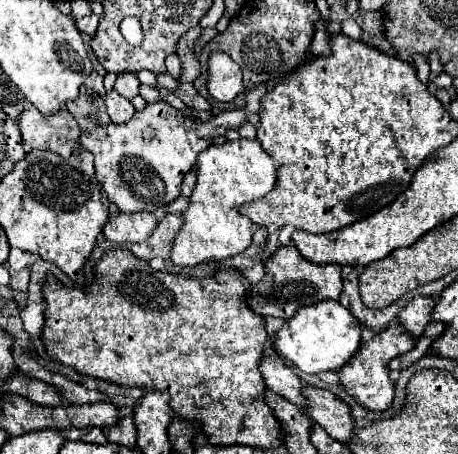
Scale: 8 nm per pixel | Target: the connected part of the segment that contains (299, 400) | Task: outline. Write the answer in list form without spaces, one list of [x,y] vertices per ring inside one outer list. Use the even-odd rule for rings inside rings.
[[[265,356],[261,362],[261,374],[269,390],[281,394],[299,408],[307,406],[307,400],[301,390],[301,378],[285,362],[277,362],[271,356]]]

